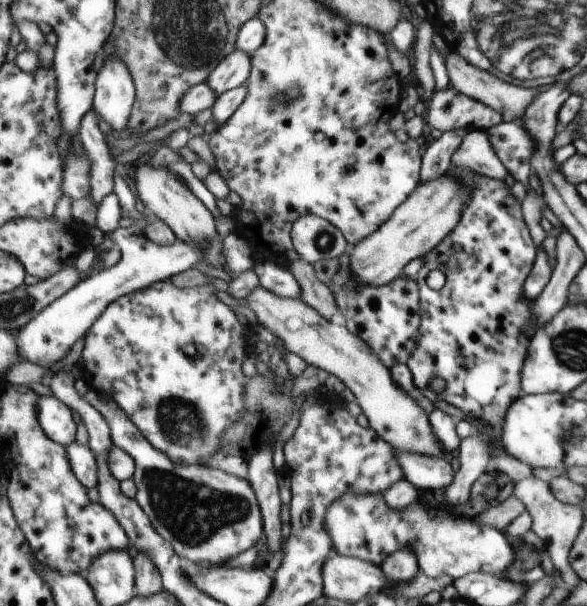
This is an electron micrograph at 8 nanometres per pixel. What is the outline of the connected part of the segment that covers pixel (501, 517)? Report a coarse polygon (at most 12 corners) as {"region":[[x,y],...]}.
{"region":[[516,495],[497,506],[468,514],[473,522],[505,529],[525,506]]}

